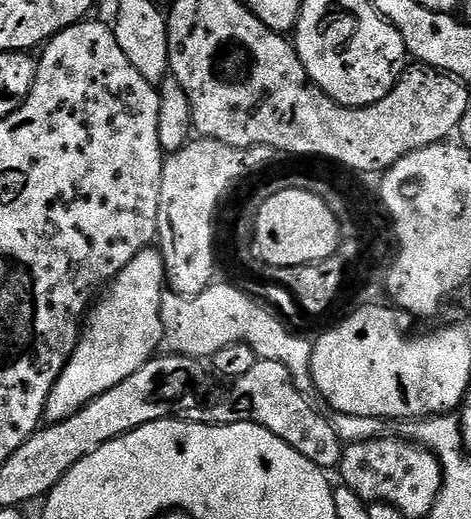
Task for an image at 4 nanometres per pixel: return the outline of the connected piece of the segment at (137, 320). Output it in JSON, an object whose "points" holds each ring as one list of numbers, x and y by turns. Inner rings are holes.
{"points":[[148,250,137,254,121,274,117,274,109,287,98,297,97,303,88,311,85,323,79,333,79,341,63,368,61,378,53,386,47,403,46,419,52,424,61,422,77,410,81,410,93,398,113,390,117,382,125,382,129,374,137,374,160,351,162,340,161,302,165,291,165,273,163,256,157,250]]}

